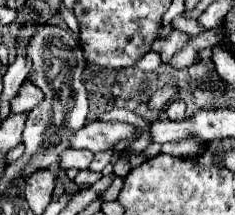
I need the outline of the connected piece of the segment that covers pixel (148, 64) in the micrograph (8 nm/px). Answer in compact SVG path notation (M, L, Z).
M149 51L149 53L145 53L141 59L137 59L137 67L139 69L143 69L143 71L155 71L157 67L159 67L159 63L161 63L161 59L155 55L155 51Z

